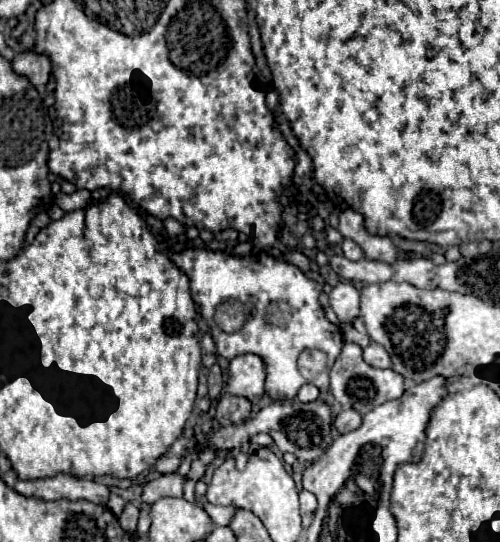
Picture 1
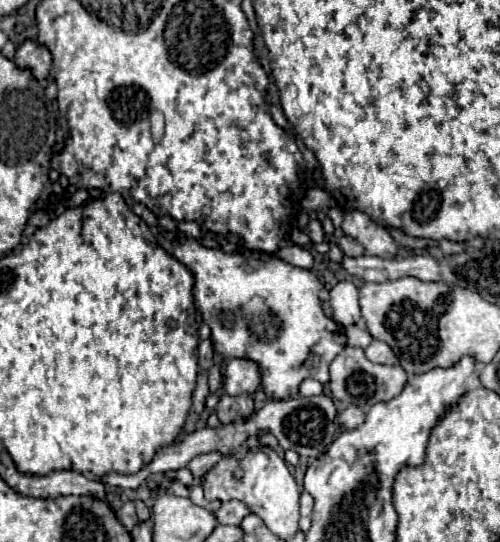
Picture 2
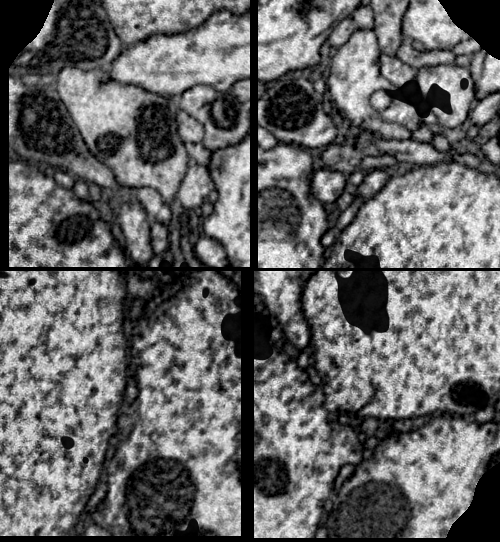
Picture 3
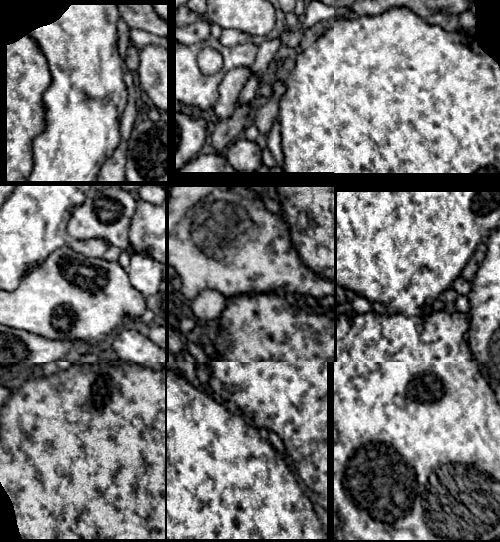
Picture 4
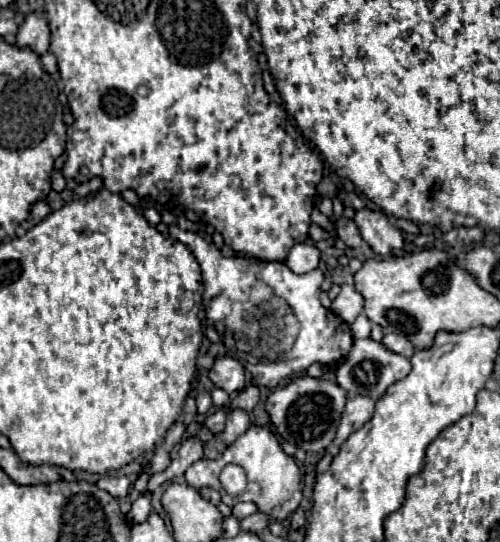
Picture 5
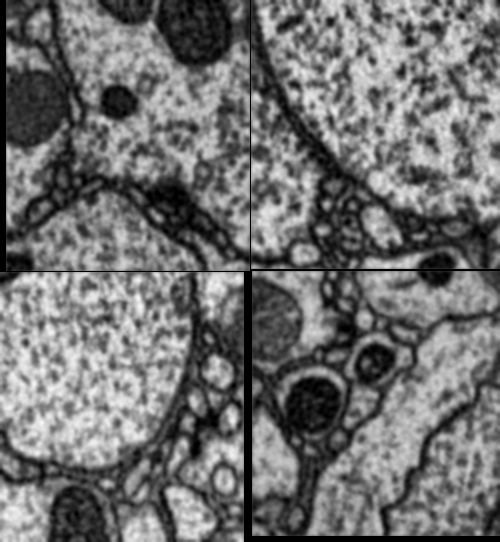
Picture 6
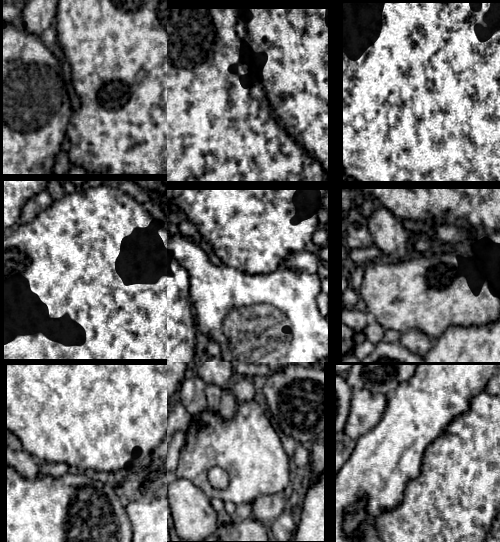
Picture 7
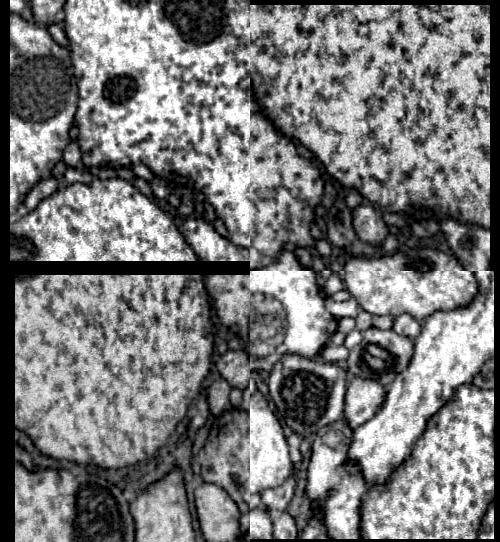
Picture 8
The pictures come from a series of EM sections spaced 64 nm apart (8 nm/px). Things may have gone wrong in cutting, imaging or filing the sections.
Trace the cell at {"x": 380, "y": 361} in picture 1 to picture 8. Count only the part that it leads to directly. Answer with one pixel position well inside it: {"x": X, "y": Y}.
{"x": 406, "y": 325}

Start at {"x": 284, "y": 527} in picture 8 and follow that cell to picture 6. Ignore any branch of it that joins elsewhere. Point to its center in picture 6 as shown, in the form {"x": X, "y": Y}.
{"x": 297, "y": 519}

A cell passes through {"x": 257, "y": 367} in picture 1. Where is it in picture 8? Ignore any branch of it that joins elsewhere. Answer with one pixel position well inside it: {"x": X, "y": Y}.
{"x": 234, "y": 366}

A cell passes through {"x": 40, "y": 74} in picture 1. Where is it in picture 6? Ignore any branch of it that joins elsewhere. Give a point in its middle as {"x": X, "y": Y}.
{"x": 39, "y": 28}

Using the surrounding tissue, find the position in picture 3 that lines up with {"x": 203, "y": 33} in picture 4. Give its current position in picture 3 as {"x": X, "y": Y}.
{"x": 398, "y": 78}

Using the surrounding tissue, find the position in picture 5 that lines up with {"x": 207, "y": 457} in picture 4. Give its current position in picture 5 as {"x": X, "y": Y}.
{"x": 343, "y": 102}

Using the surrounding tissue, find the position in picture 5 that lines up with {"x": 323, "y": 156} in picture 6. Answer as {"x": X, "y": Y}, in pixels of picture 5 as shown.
{"x": 322, "y": 158}

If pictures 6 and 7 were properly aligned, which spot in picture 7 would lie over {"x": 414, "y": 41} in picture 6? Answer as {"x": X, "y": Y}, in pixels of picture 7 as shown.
{"x": 422, "y": 46}

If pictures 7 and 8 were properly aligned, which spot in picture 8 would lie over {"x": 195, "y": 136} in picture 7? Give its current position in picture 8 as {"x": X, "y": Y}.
{"x": 210, "y": 117}

